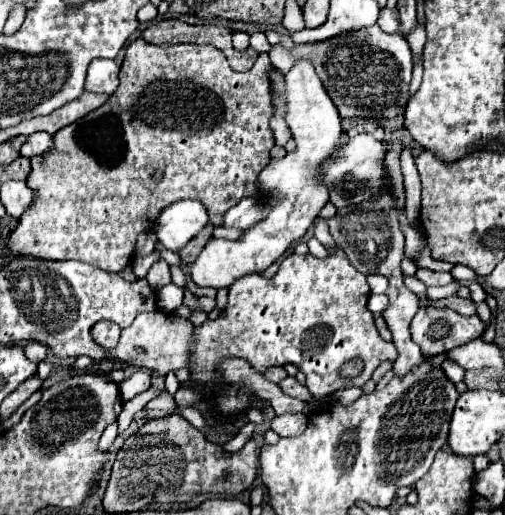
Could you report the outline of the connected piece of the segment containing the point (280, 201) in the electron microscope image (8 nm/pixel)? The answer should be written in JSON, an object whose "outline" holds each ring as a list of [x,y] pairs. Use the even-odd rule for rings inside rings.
{"outline":[[[310,59],[294,61],[292,69],[284,73],[284,99],[286,99],[286,115],[284,121],[292,131],[292,139],[296,141],[296,149],[286,153],[282,159],[272,159],[258,175],[258,195],[276,197],[270,205],[266,219],[258,221],[250,229],[242,233],[240,239],[210,239],[204,251],[198,255],[194,263],[184,263],[177,254],[166,249],[159,241],[155,250],[160,252],[160,259],[164,259],[170,266],[182,267],[190,271],[192,279],[200,287],[228,287],[234,279],[260,273],[268,265],[272,265],[294,239],[300,239],[308,227],[316,221],[320,209],[328,203],[330,193],[328,185],[322,179],[322,163],[330,159],[338,147],[338,139],[342,135],[340,117],[326,95],[322,81],[318,79],[314,65]]]}

